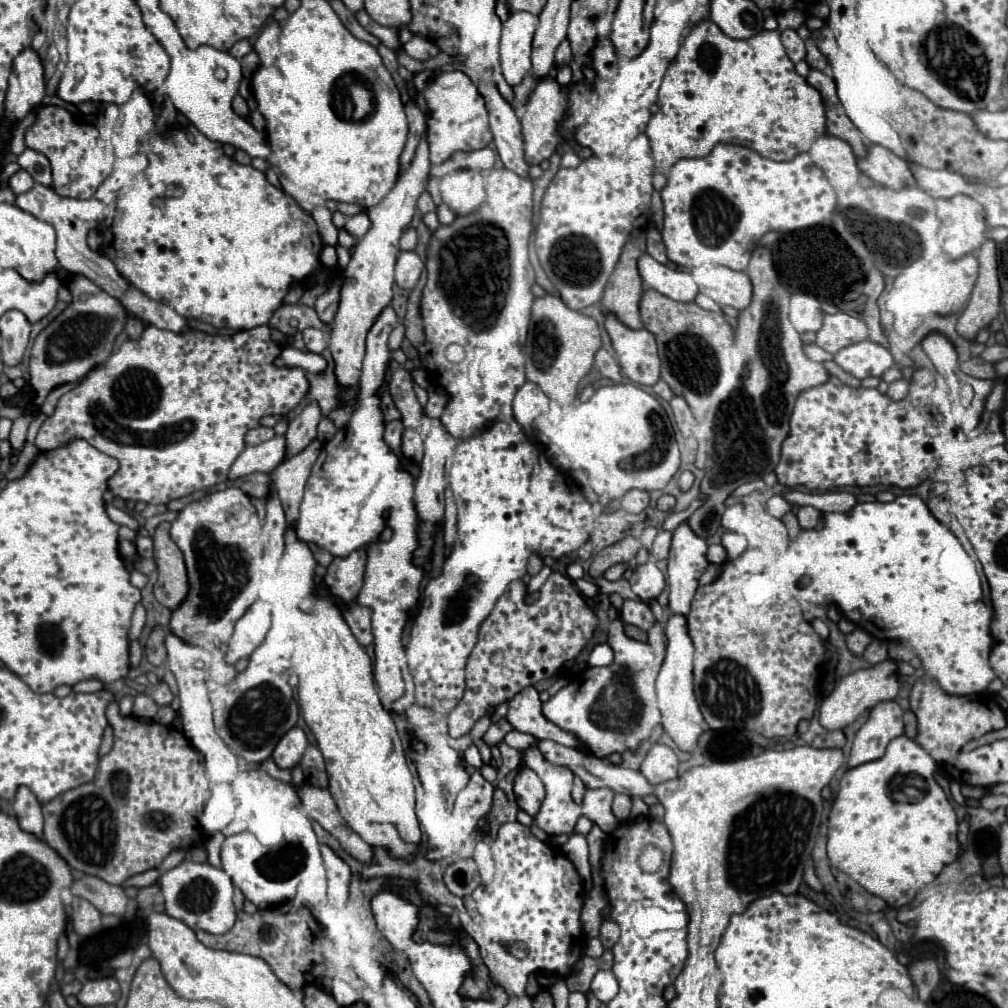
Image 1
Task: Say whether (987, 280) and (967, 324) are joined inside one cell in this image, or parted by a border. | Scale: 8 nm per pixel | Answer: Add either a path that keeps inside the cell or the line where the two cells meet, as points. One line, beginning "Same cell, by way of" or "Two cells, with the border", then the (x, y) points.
Same cell, by way of (976, 302)

